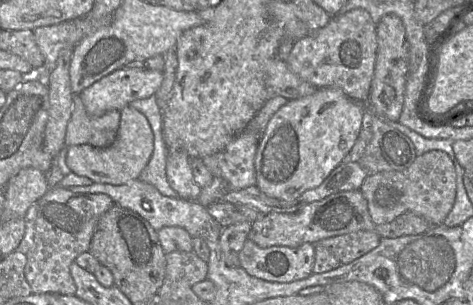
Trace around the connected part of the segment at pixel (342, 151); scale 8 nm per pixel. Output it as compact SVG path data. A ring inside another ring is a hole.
M336 87L318 88L312 95L308 95L295 100L289 100L287 104L282 106L269 120L265 130L263 131L260 143L255 156L255 170L257 176L256 186L266 195L284 200L292 201L297 199L305 191L316 188L330 175L330 173L340 165L344 158L349 154L353 148L356 140L359 137L360 130L363 123L364 103L359 103L350 99L342 90Z

